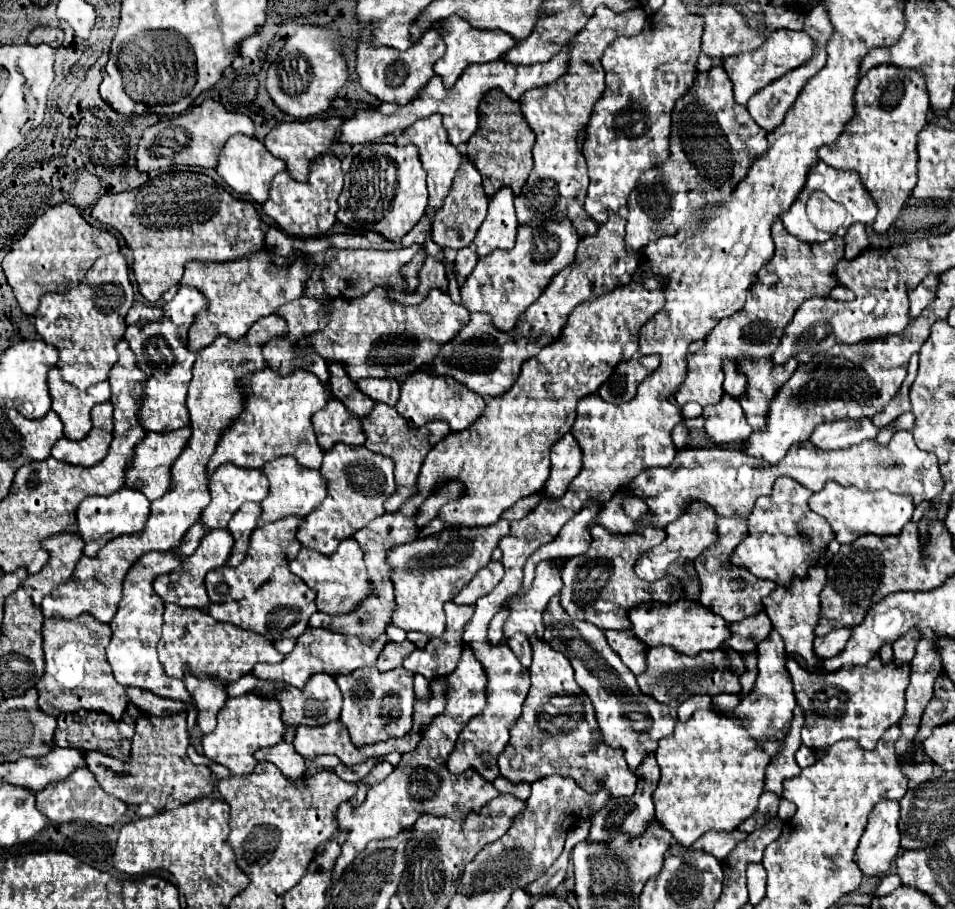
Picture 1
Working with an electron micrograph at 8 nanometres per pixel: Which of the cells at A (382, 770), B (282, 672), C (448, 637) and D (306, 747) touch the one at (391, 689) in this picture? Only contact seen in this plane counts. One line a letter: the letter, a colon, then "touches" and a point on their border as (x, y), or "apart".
A: apart
B: touches (353, 670)
C: touches (407, 670)
D: touches (347, 730)

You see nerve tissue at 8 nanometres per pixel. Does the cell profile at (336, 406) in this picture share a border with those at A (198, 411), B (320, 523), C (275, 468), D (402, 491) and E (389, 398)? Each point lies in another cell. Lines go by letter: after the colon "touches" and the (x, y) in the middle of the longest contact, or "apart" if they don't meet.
A: apart
B: touches (343, 444)
C: apart
D: touches (363, 431)
E: apart

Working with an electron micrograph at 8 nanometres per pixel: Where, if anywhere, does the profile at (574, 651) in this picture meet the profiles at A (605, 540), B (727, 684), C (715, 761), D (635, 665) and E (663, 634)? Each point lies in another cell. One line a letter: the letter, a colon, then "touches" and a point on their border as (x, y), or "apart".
A: touches (575, 618)
B: touches (651, 696)
C: touches (665, 736)
D: touches (618, 655)
E: apart

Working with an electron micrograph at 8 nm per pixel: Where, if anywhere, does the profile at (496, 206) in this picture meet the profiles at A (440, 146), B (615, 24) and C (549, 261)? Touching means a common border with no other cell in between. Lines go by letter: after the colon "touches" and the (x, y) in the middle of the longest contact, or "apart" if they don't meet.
A: apart
B: touches (515, 211)
C: touches (503, 249)

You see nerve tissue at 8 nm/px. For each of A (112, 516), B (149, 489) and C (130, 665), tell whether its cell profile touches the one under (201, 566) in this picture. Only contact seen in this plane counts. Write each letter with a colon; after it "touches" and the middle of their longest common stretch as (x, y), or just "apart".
A: apart
B: apart
C: touches (159, 576)

